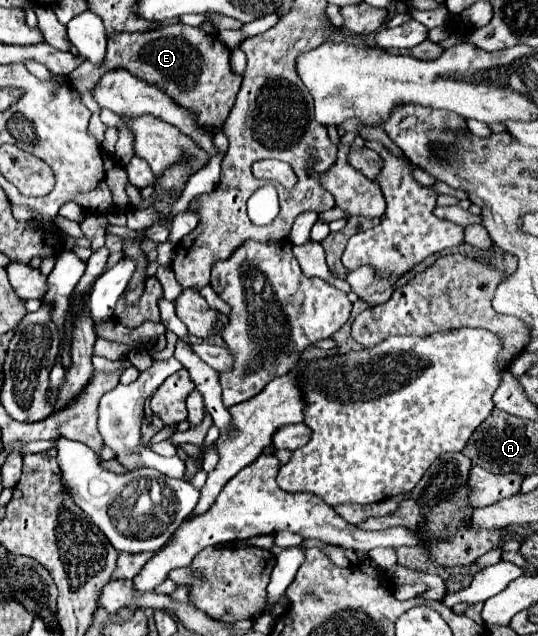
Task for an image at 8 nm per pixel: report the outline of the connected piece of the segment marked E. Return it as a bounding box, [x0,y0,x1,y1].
[69,24,241,128]

